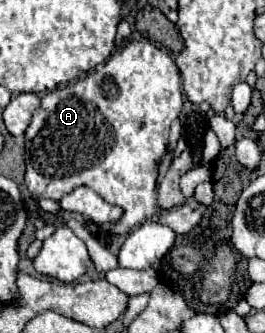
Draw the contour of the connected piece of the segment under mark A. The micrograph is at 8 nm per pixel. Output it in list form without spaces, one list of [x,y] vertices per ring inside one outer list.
[[[131,40],[127,46],[117,48],[101,68],[97,66],[83,80],[69,82],[65,88],[41,98],[41,108],[25,132],[27,188],[37,198],[61,200],[75,186],[89,186],[105,202],[123,208],[123,216],[109,230],[111,234],[127,234],[135,230],[159,212],[159,162],[167,150],[171,122],[181,114],[181,106],[181,80],[171,56],[149,42]]]

